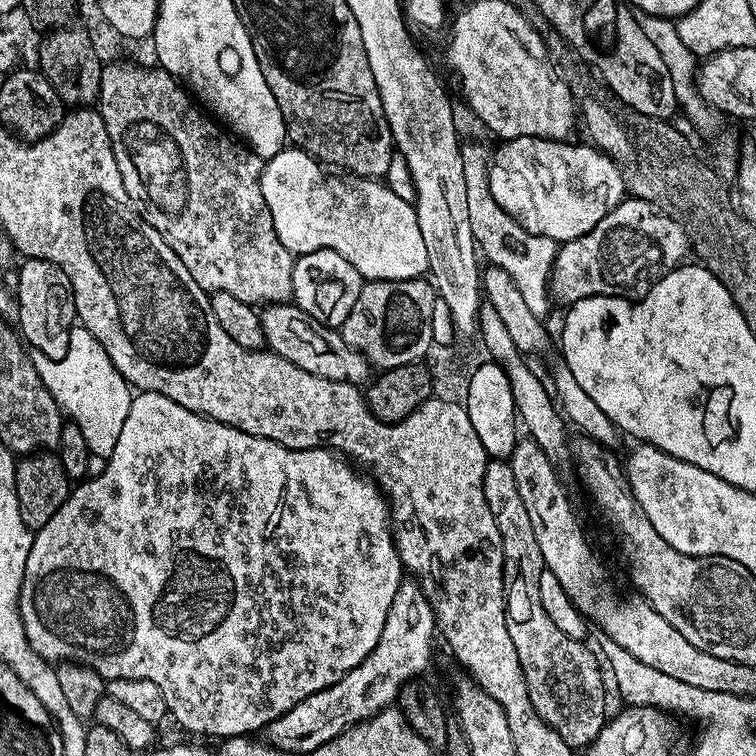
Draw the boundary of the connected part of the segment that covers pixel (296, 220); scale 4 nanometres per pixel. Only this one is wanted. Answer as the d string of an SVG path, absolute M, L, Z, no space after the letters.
M285 146L278 154L267 157L260 185L262 198L270 210L278 240L294 254L314 250L334 250L346 258L365 280L419 280L428 272L426 242L418 230L416 209L409 201L398 198L387 183L376 178L361 178L351 174L327 176L321 161L309 156L302 148Z

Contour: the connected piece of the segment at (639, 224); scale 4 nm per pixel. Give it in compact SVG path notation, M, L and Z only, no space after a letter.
M639 198L621 199L620 205L594 230L582 234L573 240L563 241L556 253L556 261L552 263L552 277L550 279L550 292L564 303L564 306L577 304L579 300L585 300L591 296L623 296L636 298L645 292L649 292L667 272L685 263L690 252L688 233L684 231L683 224L675 215L663 216L655 203Z

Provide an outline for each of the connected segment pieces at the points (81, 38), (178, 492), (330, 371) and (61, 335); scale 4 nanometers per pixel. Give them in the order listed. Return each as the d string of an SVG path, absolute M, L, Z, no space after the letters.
M65 26L49 31L40 41L38 70L54 86L55 93L63 103L70 108L91 107L99 101L101 88L101 70L103 61L100 60L96 46L88 31L82 28Z
M137 391L130 402L130 414L126 414L126 422L122 422L122 431L118 434L118 443L114 446L114 454L107 456L108 465L102 474L77 483L69 491L66 502L58 506L58 514L46 522L46 526L35 529L30 558L26 558L26 574L20 591L20 617L26 630L26 638L30 647L46 662L75 662L93 668L104 681L118 678L146 678L146 682L154 682L158 690L162 690L162 698L166 698L168 716L176 719L188 732L197 732L200 736L248 736L263 730L270 722L277 720L286 710L298 706L310 694L318 694L318 690L326 690L326 686L334 686L358 662L362 662L378 646L378 638L382 638L382 626L386 626L386 614L390 614L390 606L394 602L394 594L398 594L398 586L405 579L406 569L400 562L396 542L392 535L390 509L383 492L375 480L367 475L359 476L357 469L345 457L326 448L287 448L273 440L258 438L254 434L246 434L234 426L226 426L222 422L212 420L208 416L199 416L197 412L186 410L186 406L178 406L166 394Z
M295 302L267 305L259 315L265 345L276 355L286 358L286 362L310 370L310 374L347 384L360 386L369 379L370 365L365 356L348 345L337 329L310 318L310 314L303 312Z
M25 259L19 265L20 277L16 280L14 295L18 305L18 332L29 345L40 350L63 350L68 347L68 333L77 323L76 303L70 286L70 278L54 262Z

